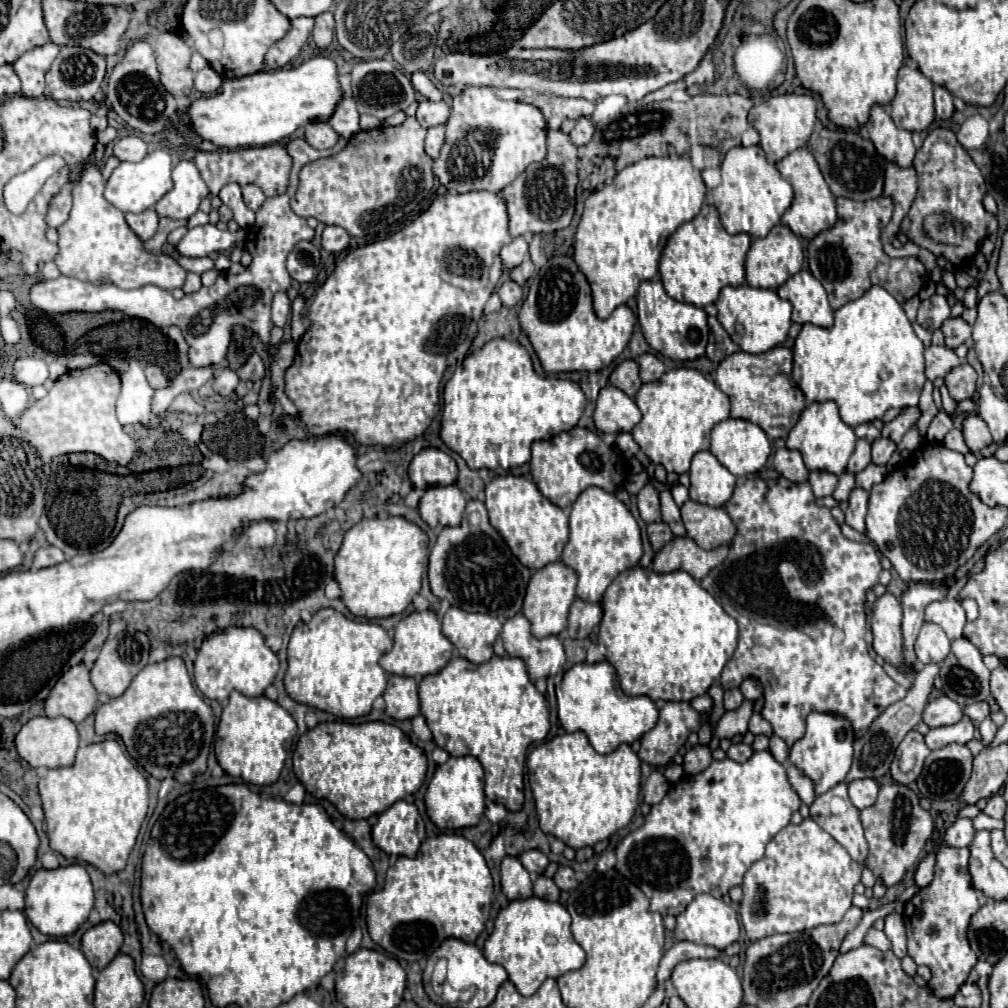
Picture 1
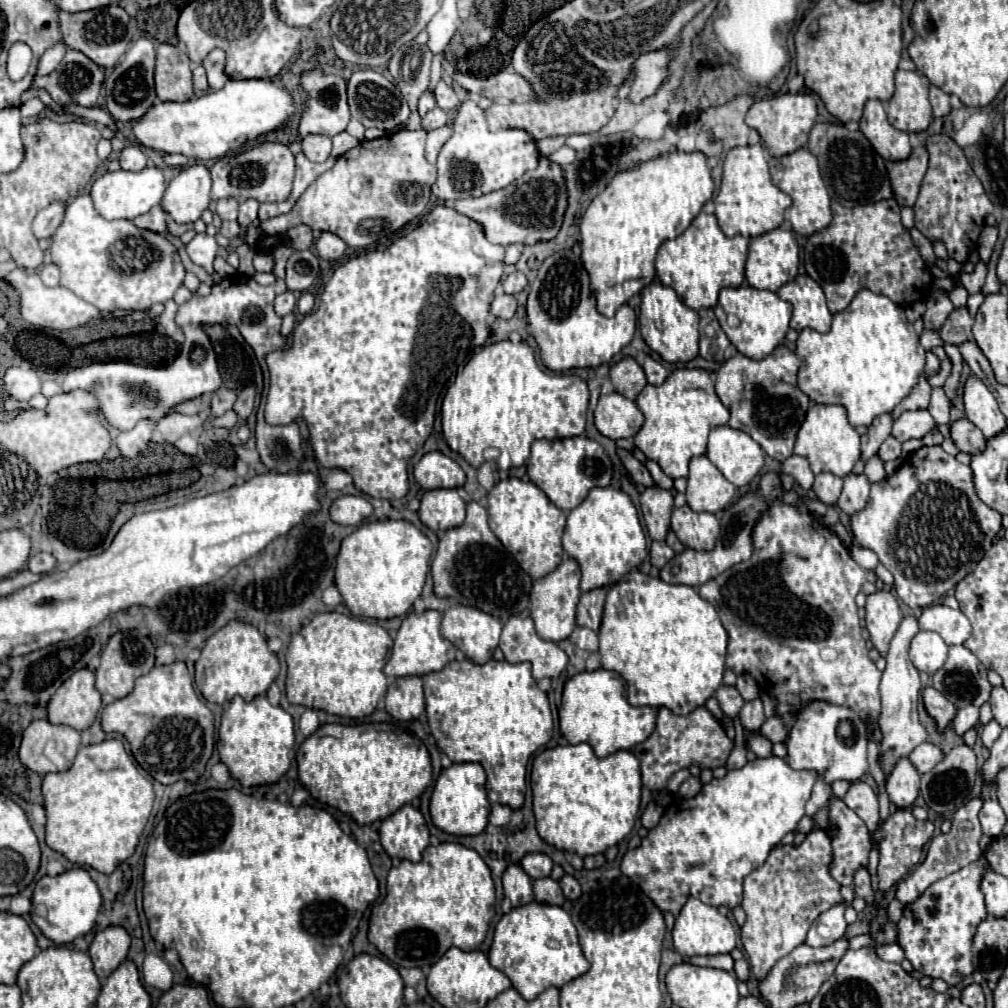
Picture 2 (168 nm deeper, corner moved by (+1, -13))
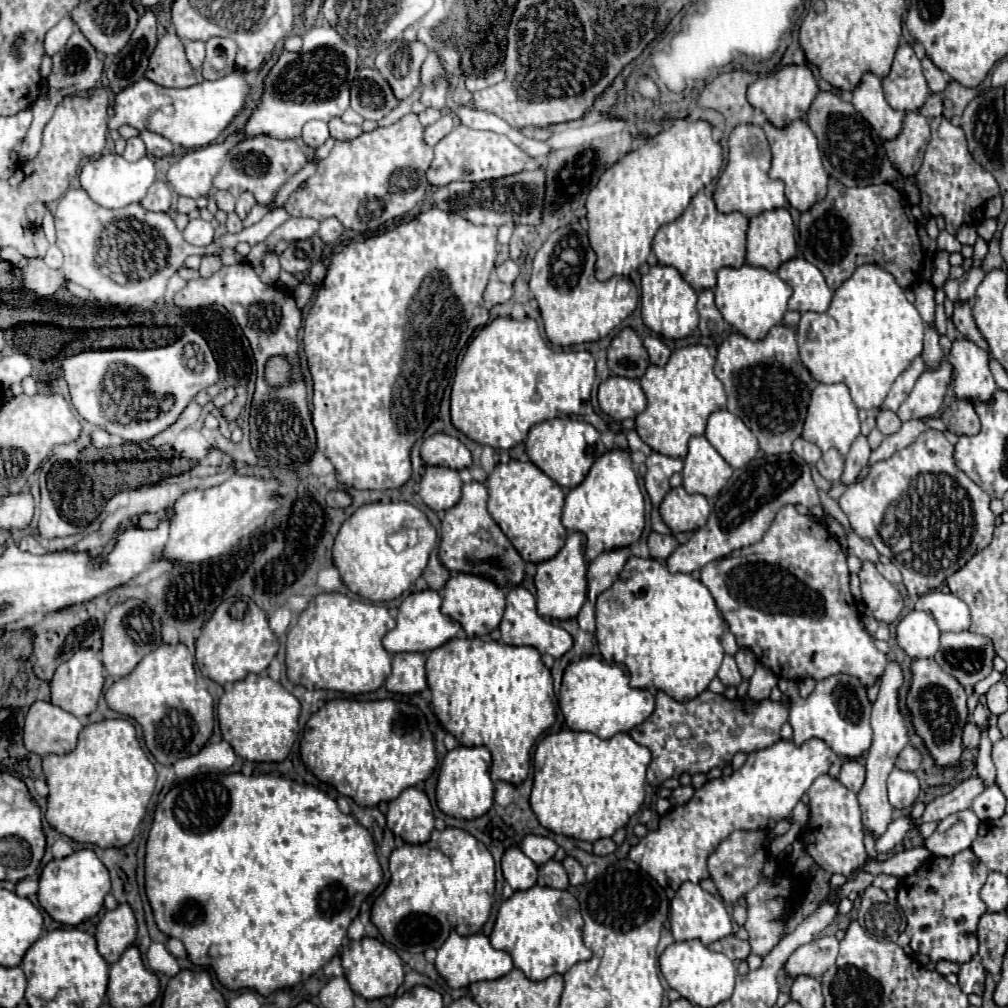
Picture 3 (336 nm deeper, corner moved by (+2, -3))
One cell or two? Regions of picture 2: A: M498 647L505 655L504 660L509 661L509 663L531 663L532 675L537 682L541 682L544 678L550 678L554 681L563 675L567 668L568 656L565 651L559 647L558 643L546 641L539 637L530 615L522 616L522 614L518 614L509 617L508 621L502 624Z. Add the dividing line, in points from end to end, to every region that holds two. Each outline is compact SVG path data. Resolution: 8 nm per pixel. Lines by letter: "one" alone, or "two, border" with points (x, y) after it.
A: one

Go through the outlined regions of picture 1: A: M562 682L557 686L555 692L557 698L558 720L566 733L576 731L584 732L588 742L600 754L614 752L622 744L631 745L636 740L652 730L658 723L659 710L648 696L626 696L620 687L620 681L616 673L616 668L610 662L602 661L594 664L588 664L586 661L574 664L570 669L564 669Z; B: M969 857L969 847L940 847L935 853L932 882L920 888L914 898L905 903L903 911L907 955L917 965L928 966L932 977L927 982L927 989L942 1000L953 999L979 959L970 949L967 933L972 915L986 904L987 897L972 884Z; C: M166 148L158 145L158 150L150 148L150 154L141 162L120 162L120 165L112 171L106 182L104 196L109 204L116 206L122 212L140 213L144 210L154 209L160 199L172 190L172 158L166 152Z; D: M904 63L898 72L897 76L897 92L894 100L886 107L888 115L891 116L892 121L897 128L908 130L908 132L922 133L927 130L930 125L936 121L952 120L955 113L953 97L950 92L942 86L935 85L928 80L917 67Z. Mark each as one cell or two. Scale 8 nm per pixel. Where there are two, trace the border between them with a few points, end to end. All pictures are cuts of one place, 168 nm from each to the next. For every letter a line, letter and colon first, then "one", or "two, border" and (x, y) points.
A: one
B: one
C: one
D: two, border (934, 84), (934, 102), (935, 119)

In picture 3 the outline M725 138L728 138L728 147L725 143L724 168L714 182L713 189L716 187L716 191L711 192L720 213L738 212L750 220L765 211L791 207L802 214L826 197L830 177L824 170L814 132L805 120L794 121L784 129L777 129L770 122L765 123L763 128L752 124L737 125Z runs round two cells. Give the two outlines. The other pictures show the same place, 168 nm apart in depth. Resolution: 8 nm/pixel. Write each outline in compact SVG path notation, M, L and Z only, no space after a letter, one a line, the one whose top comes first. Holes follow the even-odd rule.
M805 120L794 121L784 129L777 129L770 122L763 125L764 133L771 150L769 177L782 181L789 207L800 214L822 201L827 194L829 176L824 170L821 153L814 132Z
M752 124L737 125L725 143L725 161L719 178L714 182L711 192L715 207L720 213L742 213L748 220L765 211L788 208L785 186L782 181L769 177L771 150L763 128Z

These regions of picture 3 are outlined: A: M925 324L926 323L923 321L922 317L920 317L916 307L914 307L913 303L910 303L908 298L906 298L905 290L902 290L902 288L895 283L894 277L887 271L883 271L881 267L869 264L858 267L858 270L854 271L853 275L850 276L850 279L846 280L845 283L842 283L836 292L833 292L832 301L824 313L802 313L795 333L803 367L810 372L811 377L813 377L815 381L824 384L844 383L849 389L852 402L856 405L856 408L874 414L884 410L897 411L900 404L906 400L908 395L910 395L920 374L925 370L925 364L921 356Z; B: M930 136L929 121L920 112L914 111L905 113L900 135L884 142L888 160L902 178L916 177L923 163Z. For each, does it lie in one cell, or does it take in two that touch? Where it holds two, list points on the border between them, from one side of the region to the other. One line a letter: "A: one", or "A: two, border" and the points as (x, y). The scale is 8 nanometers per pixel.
A: two, border (920, 356), (893, 381), (876, 412)
B: one

